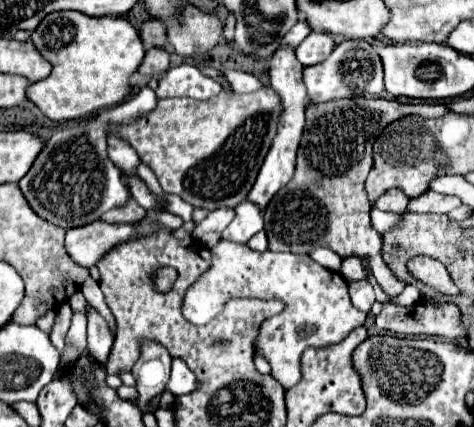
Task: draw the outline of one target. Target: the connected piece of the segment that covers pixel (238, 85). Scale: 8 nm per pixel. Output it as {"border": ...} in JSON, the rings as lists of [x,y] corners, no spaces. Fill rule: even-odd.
{"border":[[[221,70],[221,74],[233,86],[233,90],[239,94],[253,92],[253,90],[259,90],[263,86],[259,80],[255,80],[255,76],[241,72],[241,70]]]}

